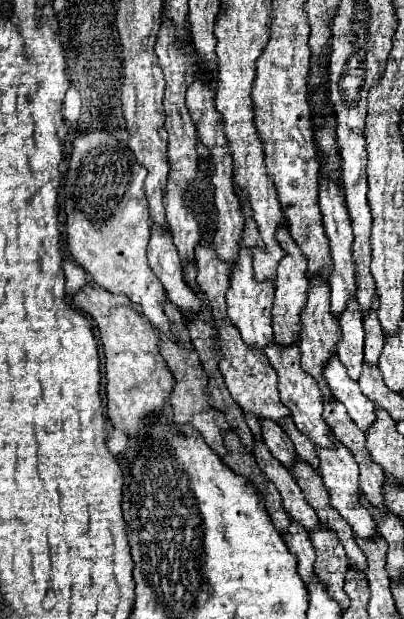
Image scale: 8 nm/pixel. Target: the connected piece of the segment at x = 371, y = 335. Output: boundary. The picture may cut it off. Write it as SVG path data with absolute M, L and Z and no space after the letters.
M373 297L373 305L369 313L363 317L363 327L365 327L365 361L375 365L379 361L383 343L385 343L385 333L379 325L377 319L377 309L379 309L379 297Z

